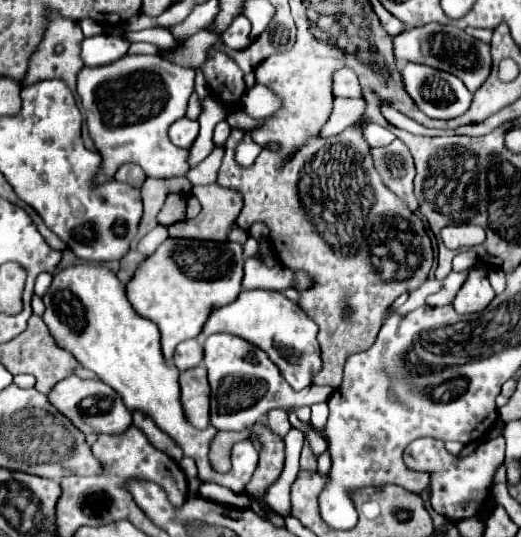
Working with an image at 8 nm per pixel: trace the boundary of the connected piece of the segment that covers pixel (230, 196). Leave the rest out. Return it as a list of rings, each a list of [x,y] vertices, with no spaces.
[[[208,184],[208,186],[192,188],[192,194],[200,200],[202,212],[192,220],[182,220],[168,226],[170,238],[194,238],[194,240],[214,240],[214,242],[238,242],[238,244],[246,242],[248,234],[244,230],[238,230],[234,222],[234,218],[240,214],[242,208],[242,198],[236,190],[226,190],[220,188],[218,184]]]

